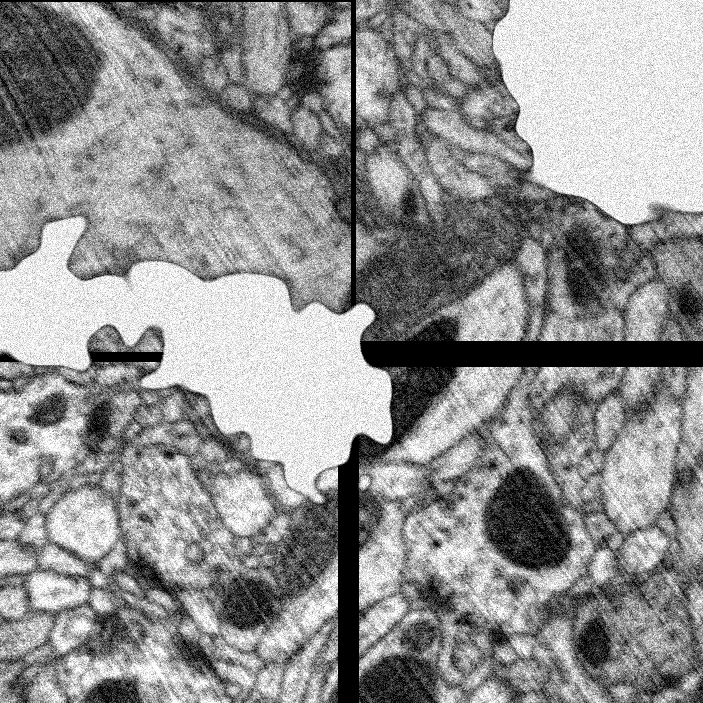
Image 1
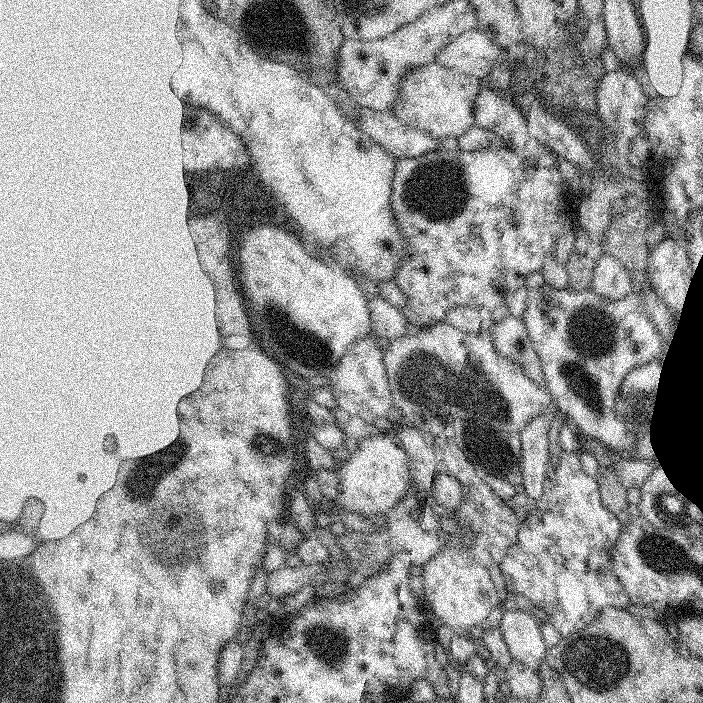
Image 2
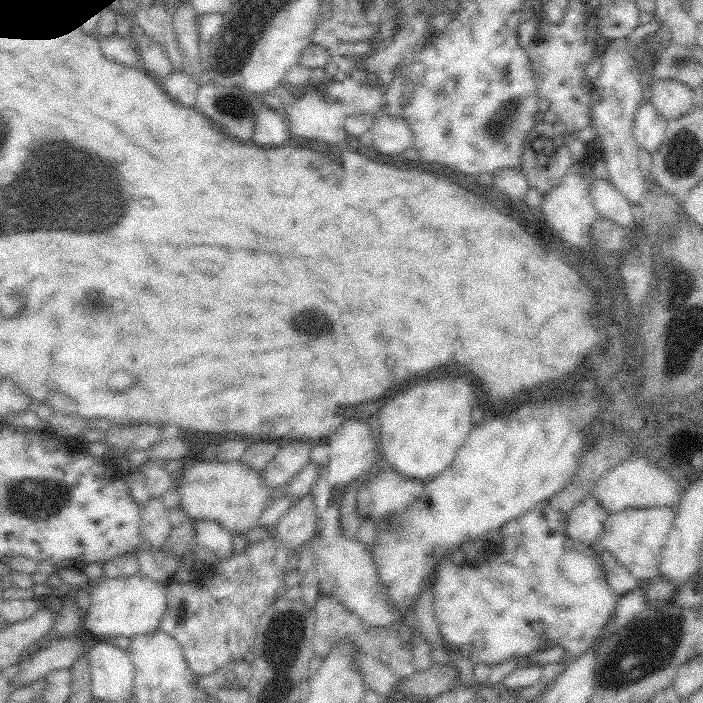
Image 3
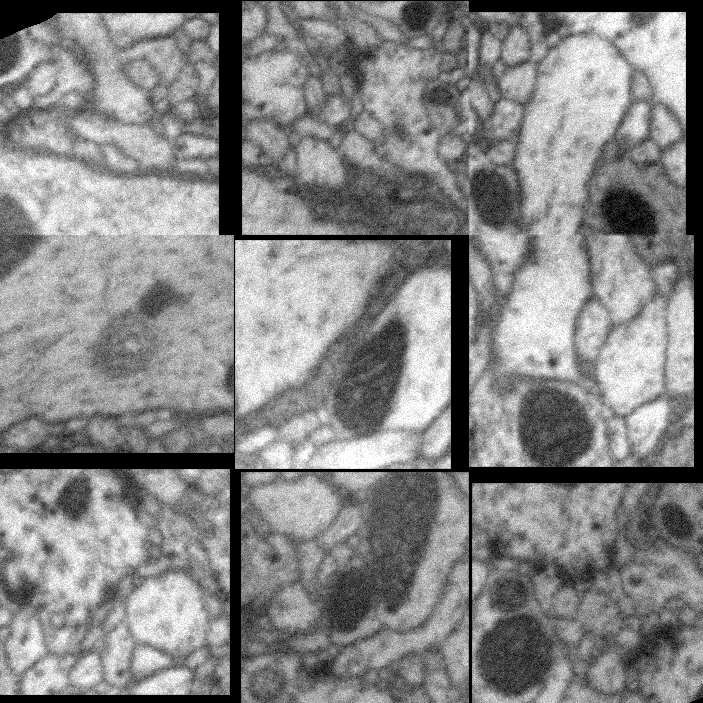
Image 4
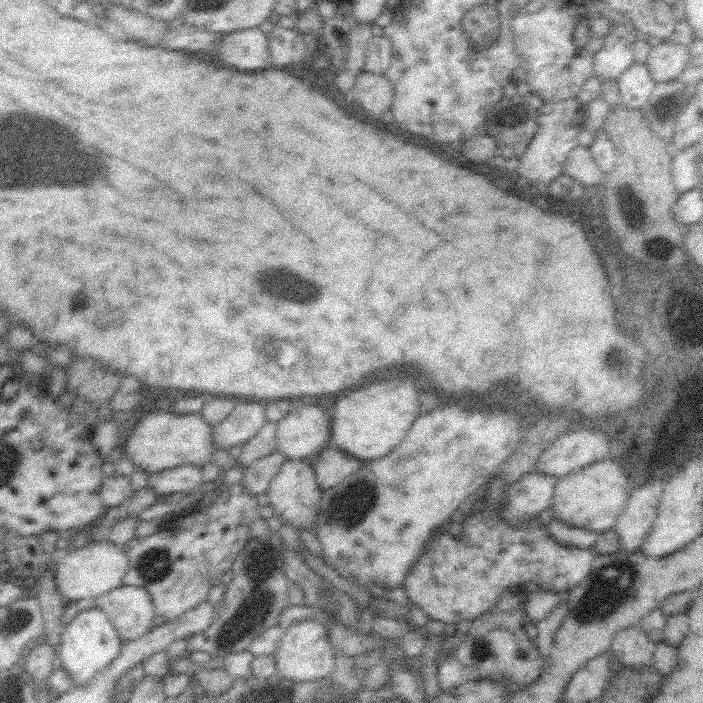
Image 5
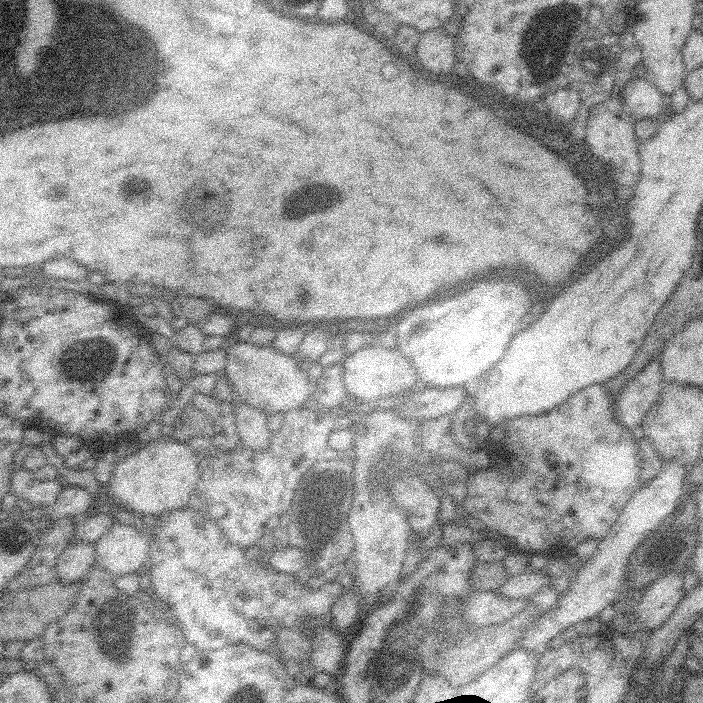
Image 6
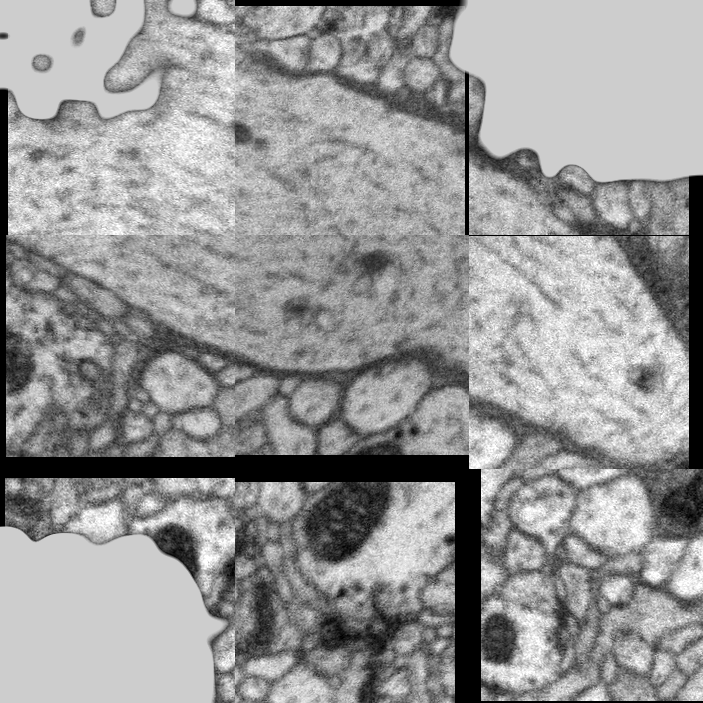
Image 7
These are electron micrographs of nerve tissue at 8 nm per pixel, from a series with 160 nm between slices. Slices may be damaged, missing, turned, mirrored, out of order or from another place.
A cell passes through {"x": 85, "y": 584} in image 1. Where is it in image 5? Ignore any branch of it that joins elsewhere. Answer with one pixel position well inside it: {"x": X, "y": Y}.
{"x": 90, "y": 643}

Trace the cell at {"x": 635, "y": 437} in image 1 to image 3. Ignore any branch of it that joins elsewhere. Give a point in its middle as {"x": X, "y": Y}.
{"x": 632, "y": 539}

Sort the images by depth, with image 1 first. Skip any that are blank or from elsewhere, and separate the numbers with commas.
1, 4, 2, 6, 3, 5, 7

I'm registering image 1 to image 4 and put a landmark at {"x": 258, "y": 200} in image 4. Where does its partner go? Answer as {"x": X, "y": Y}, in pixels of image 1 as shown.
{"x": 313, "y": 171}

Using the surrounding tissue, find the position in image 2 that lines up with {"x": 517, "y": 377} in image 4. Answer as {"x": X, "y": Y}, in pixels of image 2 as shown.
{"x": 366, "y": 210}

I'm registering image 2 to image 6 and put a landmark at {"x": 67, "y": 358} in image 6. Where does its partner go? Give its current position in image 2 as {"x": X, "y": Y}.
{"x": 319, "y": 683}

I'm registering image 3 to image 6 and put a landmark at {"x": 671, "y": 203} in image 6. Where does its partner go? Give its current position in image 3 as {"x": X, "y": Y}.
{"x": 632, "y": 320}

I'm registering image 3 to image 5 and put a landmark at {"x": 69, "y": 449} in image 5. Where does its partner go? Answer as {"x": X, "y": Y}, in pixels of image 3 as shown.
{"x": 104, "y": 484}

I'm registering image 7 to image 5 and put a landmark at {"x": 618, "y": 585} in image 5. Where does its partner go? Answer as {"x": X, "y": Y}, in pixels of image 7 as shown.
{"x": 641, "y": 613}

